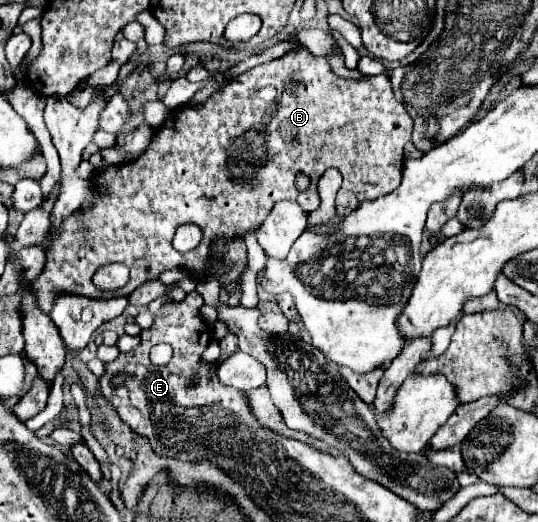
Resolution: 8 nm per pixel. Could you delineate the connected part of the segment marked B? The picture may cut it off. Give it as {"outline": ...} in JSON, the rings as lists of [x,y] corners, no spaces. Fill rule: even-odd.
{"outline":[[[300,49],[296,53],[288,53],[284,55],[282,59],[276,59],[276,61],[270,61],[270,63],[264,63],[264,65],[258,65],[254,69],[248,69],[246,73],[238,75],[236,79],[232,79],[218,95],[210,97],[206,103],[202,105],[182,105],[178,109],[172,109],[168,113],[168,119],[154,131],[152,135],[152,141],[150,145],[146,147],[146,151],[136,157],[134,161],[130,163],[120,163],[120,165],[110,165],[108,169],[100,169],[100,173],[96,173],[90,181],[92,181],[92,189],[96,191],[96,199],[92,203],[92,207],[88,209],[78,209],[74,211],[68,219],[62,221],[62,225],[56,229],[56,233],[52,233],[52,243],[46,247],[46,265],[42,269],[42,273],[38,275],[38,279],[34,279],[30,283],[32,287],[32,293],[36,295],[36,303],[38,307],[50,315],[52,313],[52,305],[56,301],[56,297],[60,295],[84,295],[84,297],[90,297],[90,299],[112,299],[112,297],[128,297],[140,283],[144,283],[146,279],[156,279],[162,271],[166,269],[184,269],[192,275],[194,281],[200,281],[202,277],[206,277],[214,265],[212,265],[212,257],[214,257],[214,251],[212,251],[212,245],[218,243],[218,239],[224,239],[224,241],[234,241],[234,239],[242,239],[246,233],[254,233],[260,229],[260,225],[264,223],[264,219],[268,217],[268,213],[272,211],[272,207],[278,203],[278,201],[298,201],[298,205],[306,211],[306,213],[312,213],[314,209],[318,209],[320,205],[320,199],[318,199],[318,193],[316,193],[316,183],[318,179],[322,177],[322,173],[330,167],[336,167],[344,181],[342,181],[342,187],[336,195],[336,211],[340,217],[346,217],[350,215],[354,209],[358,209],[358,205],[362,201],[370,201],[370,199],[376,199],[376,197],[382,197],[390,191],[394,191],[398,185],[400,185],[400,173],[402,173],[402,163],[404,163],[404,145],[411,141],[412,136],[412,117],[408,115],[408,111],[404,109],[404,105],[400,105],[400,101],[396,101],[394,93],[392,93],[392,85],[388,81],[386,75],[376,75],[376,77],[364,77],[364,79],[342,79],[338,75],[334,75],[326,63],[326,59],[322,57],[314,57],[310,55],[306,49]],[[298,173],[304,173],[310,177],[310,187],[306,191],[298,191],[296,189],[296,175]],[[184,223],[194,223],[194,225],[202,225],[202,245],[198,245],[194,251],[182,255],[178,253],[174,247],[172,247],[172,237],[176,233],[176,229]],[[104,263],[126,263],[126,267],[130,269],[130,281],[126,283],[126,287],[122,289],[116,289],[116,291],[102,291],[98,287],[94,287],[92,283],[92,275],[94,271],[104,265]]]}

